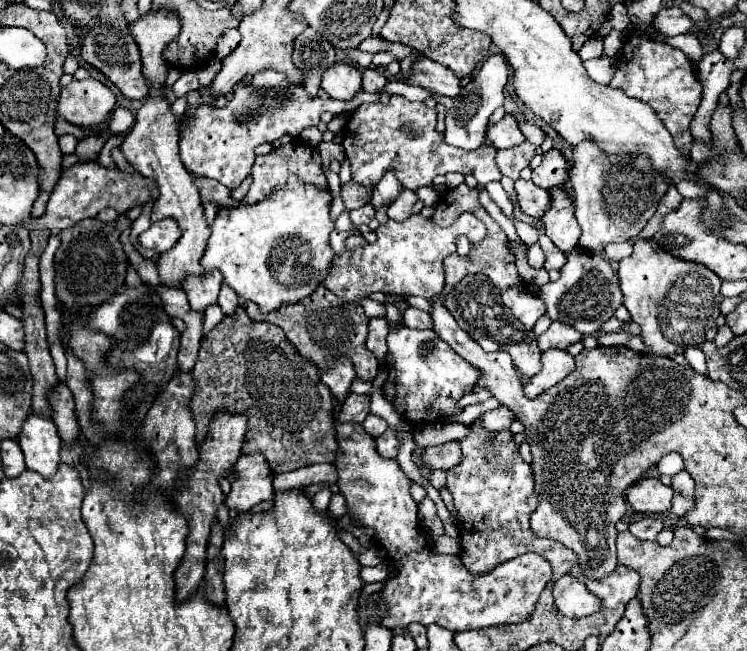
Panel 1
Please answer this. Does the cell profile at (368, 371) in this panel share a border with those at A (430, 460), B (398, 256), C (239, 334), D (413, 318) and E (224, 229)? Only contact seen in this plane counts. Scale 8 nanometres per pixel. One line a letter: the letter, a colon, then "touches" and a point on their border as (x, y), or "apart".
A: apart
B: touches (336, 294)
C: touches (285, 338)
D: apart
E: touches (283, 305)

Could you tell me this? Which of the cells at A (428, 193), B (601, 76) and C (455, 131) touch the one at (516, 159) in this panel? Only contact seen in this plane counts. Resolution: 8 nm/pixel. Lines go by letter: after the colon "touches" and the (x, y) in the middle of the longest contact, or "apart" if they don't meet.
A: apart
B: apart
C: apart

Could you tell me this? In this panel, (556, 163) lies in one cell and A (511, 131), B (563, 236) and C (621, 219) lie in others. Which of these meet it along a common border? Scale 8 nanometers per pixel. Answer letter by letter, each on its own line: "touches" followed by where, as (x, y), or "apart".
A: apart
B: touches (557, 187)
C: touches (569, 174)

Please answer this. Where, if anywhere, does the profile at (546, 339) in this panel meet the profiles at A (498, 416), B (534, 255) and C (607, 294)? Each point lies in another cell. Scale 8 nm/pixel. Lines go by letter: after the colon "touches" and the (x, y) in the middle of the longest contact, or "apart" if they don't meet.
A: apart
B: apart
C: touches (569, 326)

